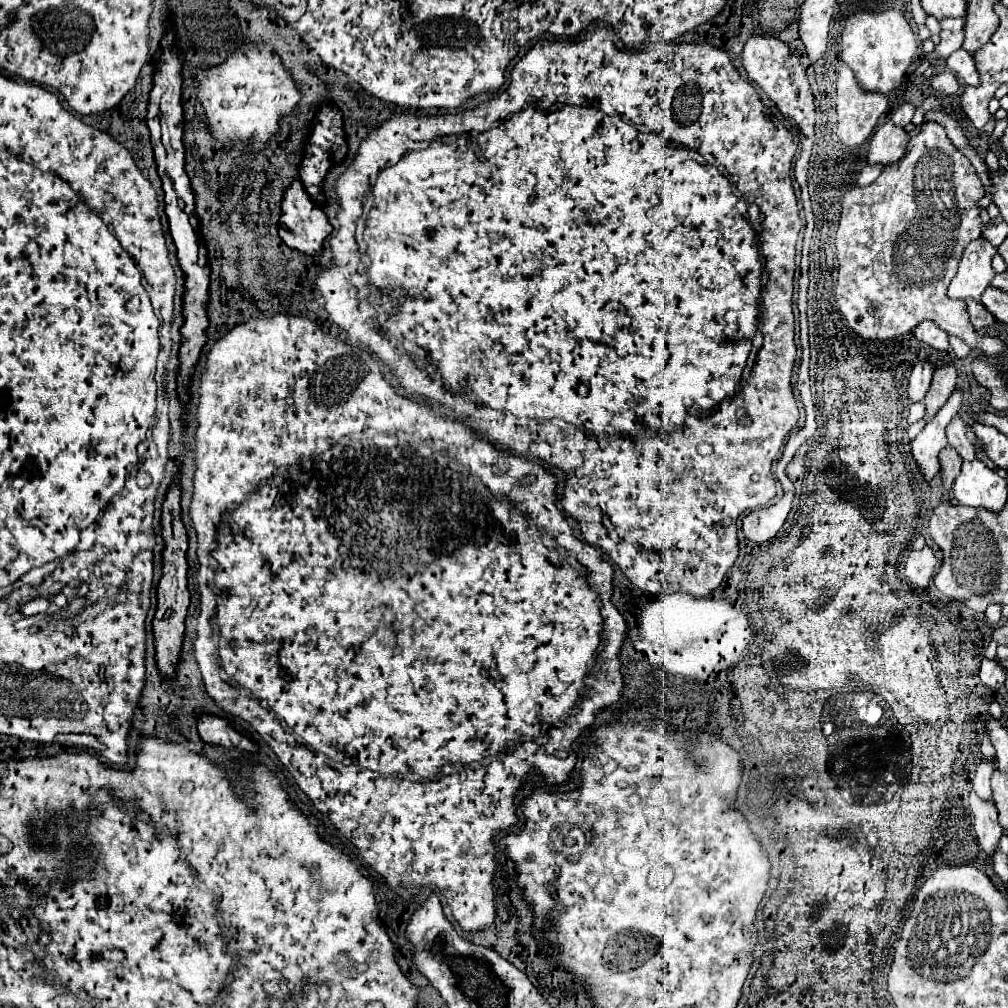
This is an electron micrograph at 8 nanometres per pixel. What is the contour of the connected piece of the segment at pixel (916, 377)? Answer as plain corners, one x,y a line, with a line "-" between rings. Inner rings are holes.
920,361
914,365
910,383
908,383
908,399
912,403
924,399
928,387
930,387
930,381
932,381
932,373
934,373
934,365
930,361

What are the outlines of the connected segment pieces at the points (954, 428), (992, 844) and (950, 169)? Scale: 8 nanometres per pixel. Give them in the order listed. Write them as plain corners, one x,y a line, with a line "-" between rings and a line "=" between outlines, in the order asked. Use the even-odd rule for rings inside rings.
956,415
954,421
948,425
946,435
948,435
948,443
960,453
960,457
962,457
964,461
972,461
972,459
974,459
976,449
974,449
974,445
970,443
970,439
968,439
968,435
966,435
966,423
962,421
960,415
=
970,793
966,797
966,809
970,815
970,821
974,821
974,833
976,841
980,845
980,855
992,857
998,849
998,841
1004,833
1004,829
998,823
998,813
992,803
978,801
976,793
=
934,121
924,123
920,133
910,139
910,143
912,151
908,151
898,161
898,165
890,165
890,169
886,169
886,173
882,173
878,181
868,187
854,187
842,197
844,207
840,223
844,223
844,227
834,231
834,263
830,263
836,269
834,297
838,275
840,283
844,283
846,287
846,295
866,295
866,303
852,303
852,307
846,307
846,323
860,337
900,337
904,333
910,333
924,319
930,319
948,335
960,337
972,349
980,349
980,353
984,353
986,357
998,357
1006,349
1004,343
996,337
980,337
966,317
966,303
946,297
946,289
956,273
962,249
982,233
982,223
978,217
980,209
976,207
976,203
984,197
984,187
972,163
950,143
942,125
-
835,255
844,257
842,265
837,262

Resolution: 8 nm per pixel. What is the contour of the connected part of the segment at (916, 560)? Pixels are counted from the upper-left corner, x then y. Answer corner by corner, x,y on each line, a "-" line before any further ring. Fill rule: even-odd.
924,547
920,551
910,553
910,557
906,561
906,567
904,567
904,573
906,573
910,583
925,589
932,579
932,575
934,575
936,563
938,561
936,561
934,551
930,547

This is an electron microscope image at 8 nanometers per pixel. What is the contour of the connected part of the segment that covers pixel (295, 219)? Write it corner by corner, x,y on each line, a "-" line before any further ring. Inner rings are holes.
294,181
284,193
278,233
290,249
308,257
318,257
324,239
332,233
326,213
314,205
300,181

